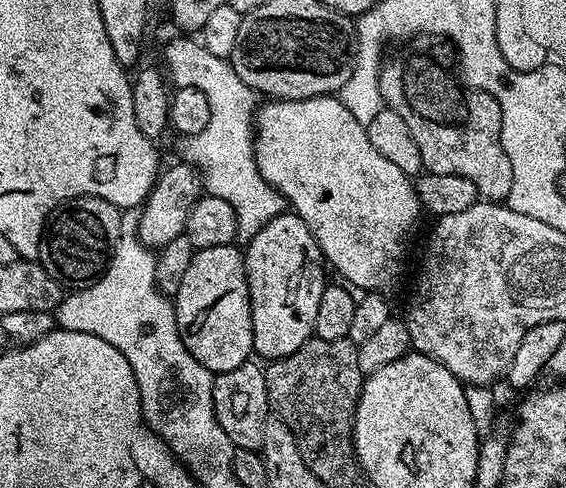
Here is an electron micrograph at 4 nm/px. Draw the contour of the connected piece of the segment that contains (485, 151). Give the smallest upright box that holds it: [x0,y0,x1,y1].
[378,35,512,203]

